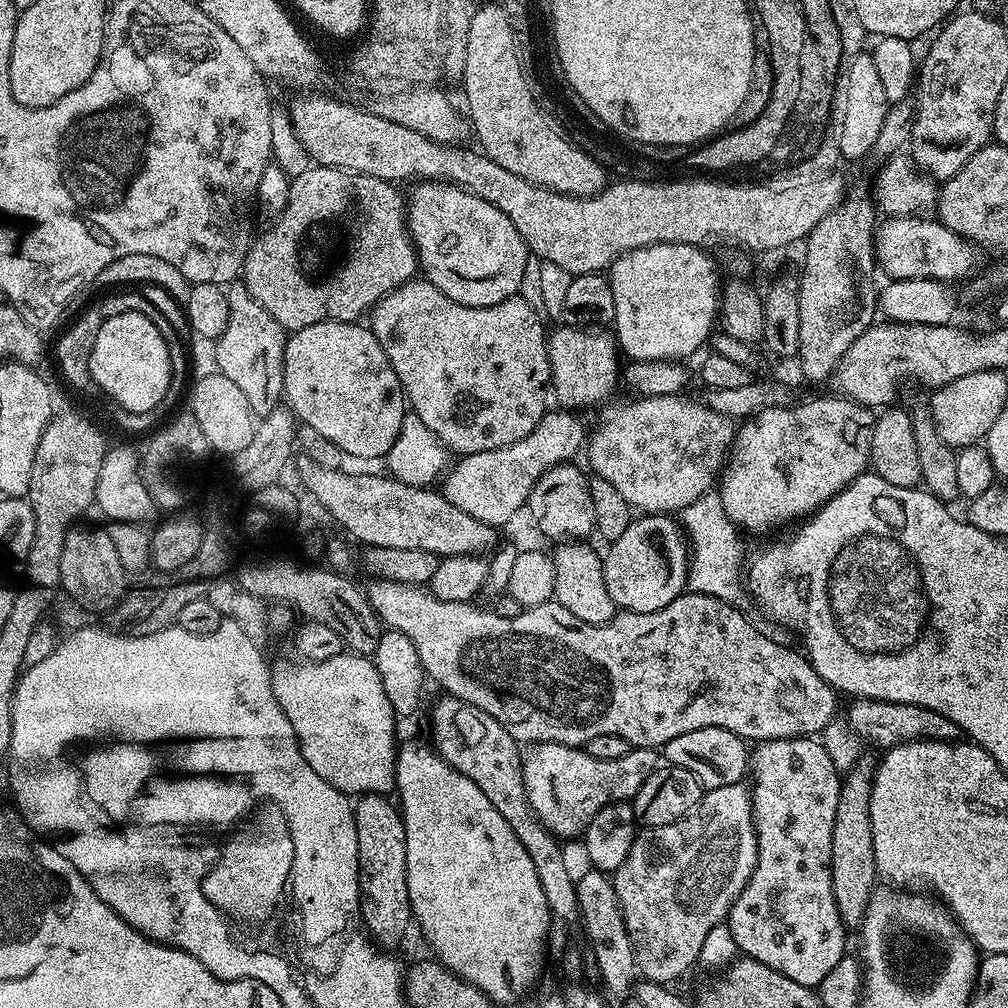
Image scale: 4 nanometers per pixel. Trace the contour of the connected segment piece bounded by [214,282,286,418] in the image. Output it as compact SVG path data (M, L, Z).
M242 282L227 285L228 293L228 321L226 330L214 342L216 348L215 367L230 382L235 382L238 390L246 394L246 402L250 402L253 413L263 418L272 411L274 401L268 393L272 384L272 364L268 359L279 361L284 354L286 343L286 329L280 325L250 294L250 290Z

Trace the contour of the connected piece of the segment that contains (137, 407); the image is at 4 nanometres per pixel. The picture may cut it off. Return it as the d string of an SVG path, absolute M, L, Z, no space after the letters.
M141 315L103 317L98 338L94 338L94 350L90 356L89 374L95 387L100 387L116 404L121 404L125 413L151 412L153 405L160 402L167 392L170 365L167 344L161 339L158 326L150 318Z

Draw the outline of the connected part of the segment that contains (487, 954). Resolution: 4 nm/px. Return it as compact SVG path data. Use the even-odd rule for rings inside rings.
M416 740L409 744L401 743L396 754L396 783L395 791L400 791L399 807L402 809L404 825L406 826L406 882L408 883L408 893L412 903L412 914L415 923L420 923L420 928L424 931L424 936L428 939L428 944L433 948L435 959L444 967L455 974L461 976L466 982L478 986L492 999L493 1005L512 1004L519 996L524 996L528 992L528 987L540 976L540 967L544 964L544 943L548 940L548 927L554 924L554 917L548 908L546 894L542 894L542 882L538 882L538 870L534 870L534 862L530 862L530 854L526 854L526 846L518 842L518 834L510 830L510 822L494 810L490 798L466 778L458 770L451 768L437 753L435 747L420 748Z

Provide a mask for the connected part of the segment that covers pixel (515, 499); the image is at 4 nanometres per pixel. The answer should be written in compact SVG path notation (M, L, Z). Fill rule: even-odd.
M549 410L538 426L522 438L522 442L460 456L457 464L455 461L443 477L443 496L458 506L458 510L478 518L478 522L493 526L510 523L527 505L530 490L534 490L538 478L542 478L546 470L575 461L579 452L581 455L586 444L586 432L584 436L584 424L576 416L579 415L572 410Z

